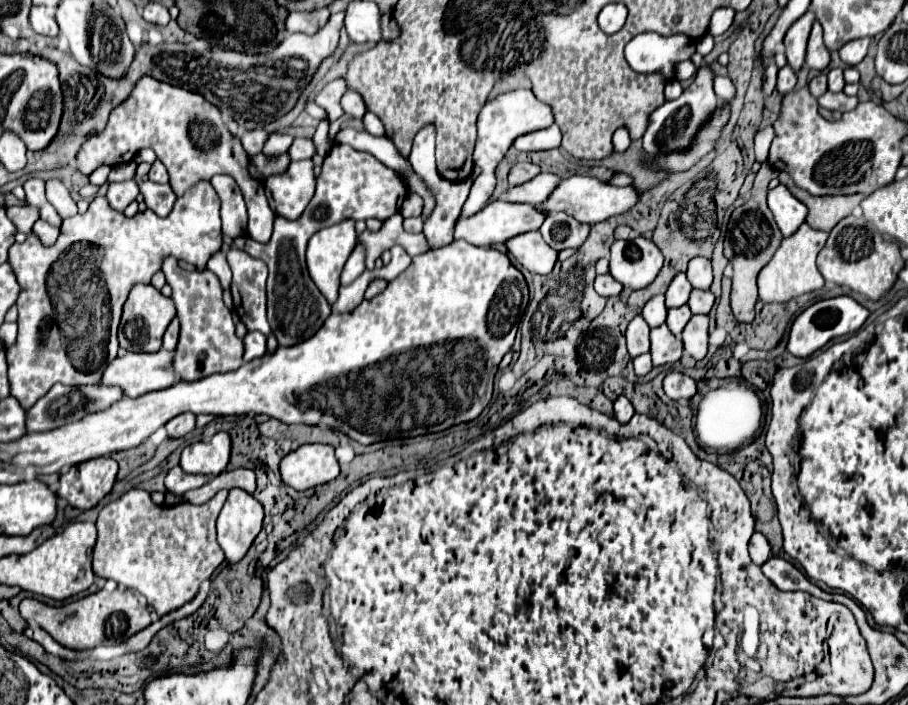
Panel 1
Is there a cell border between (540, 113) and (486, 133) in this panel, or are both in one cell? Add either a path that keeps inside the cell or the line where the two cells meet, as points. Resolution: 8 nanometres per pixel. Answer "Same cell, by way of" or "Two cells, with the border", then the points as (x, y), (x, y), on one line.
Same cell, by way of (512, 118)

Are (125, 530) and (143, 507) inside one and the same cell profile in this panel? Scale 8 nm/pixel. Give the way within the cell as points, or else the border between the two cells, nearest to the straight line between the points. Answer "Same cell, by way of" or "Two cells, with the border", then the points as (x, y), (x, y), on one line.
Same cell, by way of (122, 524)

